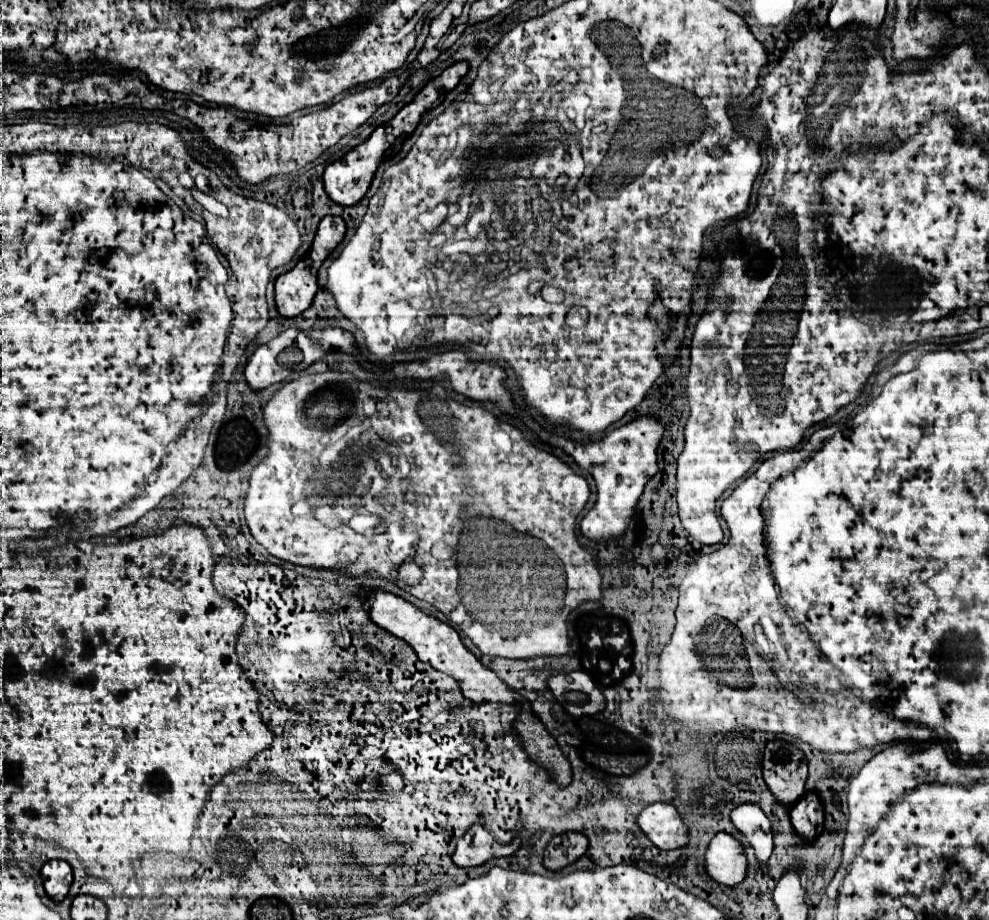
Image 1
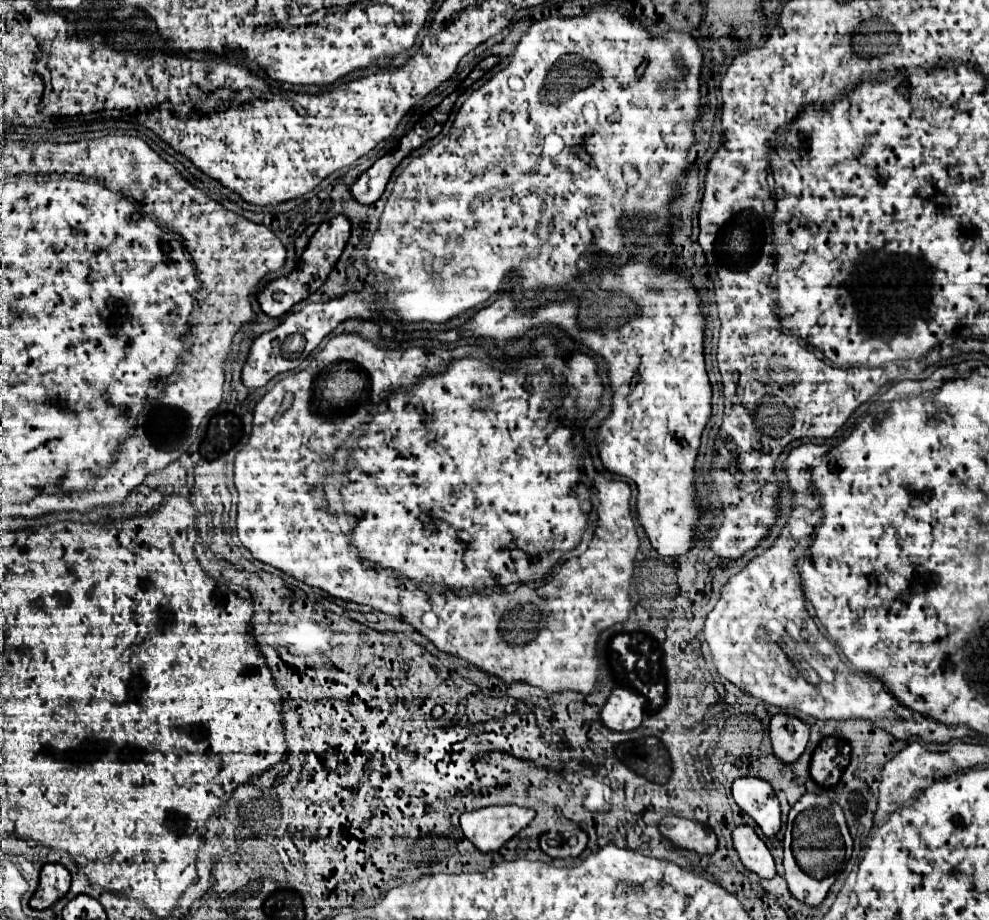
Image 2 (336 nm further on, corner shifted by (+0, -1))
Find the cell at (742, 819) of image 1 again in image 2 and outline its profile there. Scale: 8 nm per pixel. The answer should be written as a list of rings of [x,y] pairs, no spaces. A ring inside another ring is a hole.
[[[739,778],[733,782],[733,800],[749,814],[767,838],[773,838],[781,828],[781,810],[773,788],[759,778]]]

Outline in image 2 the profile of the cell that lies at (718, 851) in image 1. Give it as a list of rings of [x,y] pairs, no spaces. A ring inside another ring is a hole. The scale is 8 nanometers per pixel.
[[[739,826],[733,830],[733,846],[741,858],[741,864],[761,878],[775,876],[775,862],[765,842],[749,826]]]

